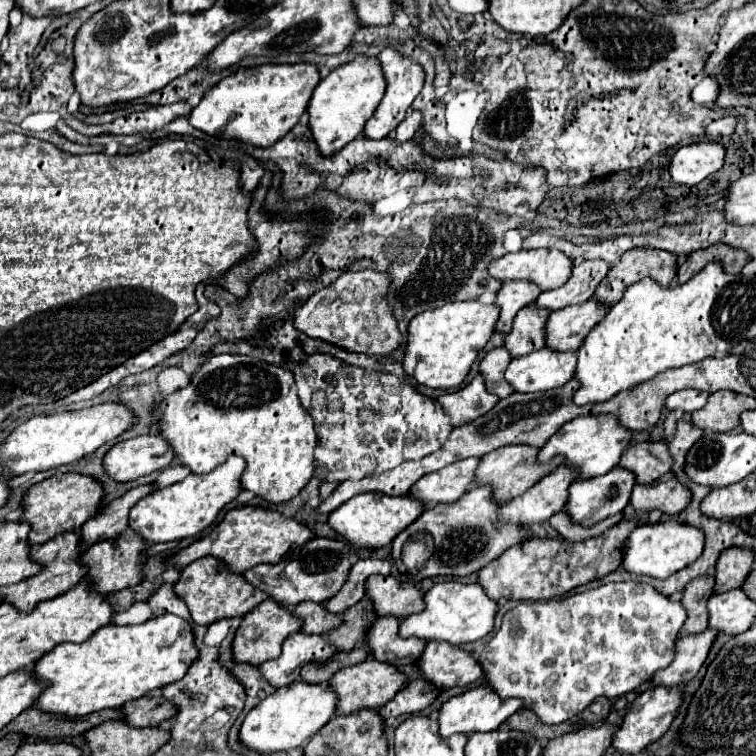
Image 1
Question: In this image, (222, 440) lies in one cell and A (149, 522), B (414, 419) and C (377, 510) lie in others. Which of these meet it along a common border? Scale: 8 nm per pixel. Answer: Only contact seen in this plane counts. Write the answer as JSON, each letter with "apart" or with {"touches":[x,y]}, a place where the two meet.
{"A":{"touches":[223,463]},"B":{"touches":[310,415]},"C":"apart"}

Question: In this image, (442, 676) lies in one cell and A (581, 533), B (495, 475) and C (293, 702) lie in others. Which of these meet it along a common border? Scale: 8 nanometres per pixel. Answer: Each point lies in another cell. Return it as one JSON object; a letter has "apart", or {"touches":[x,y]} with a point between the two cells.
{"A":"apart","B":"apart","C":"apart"}

